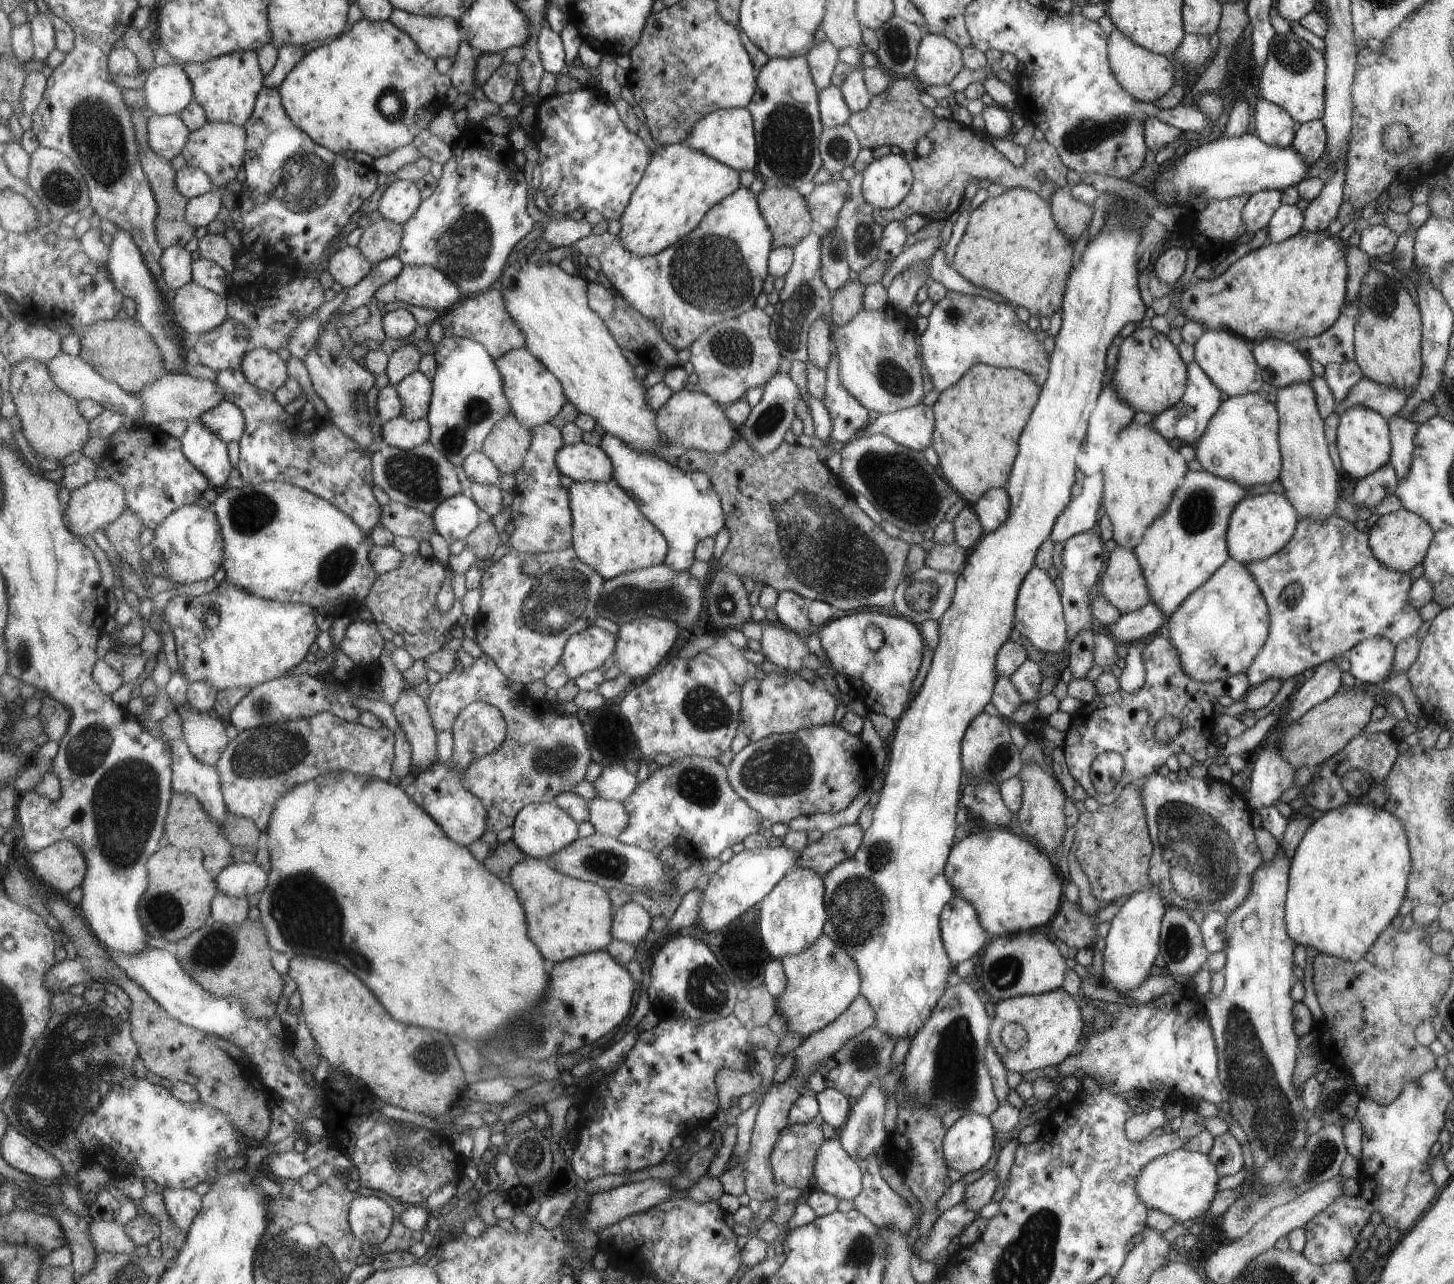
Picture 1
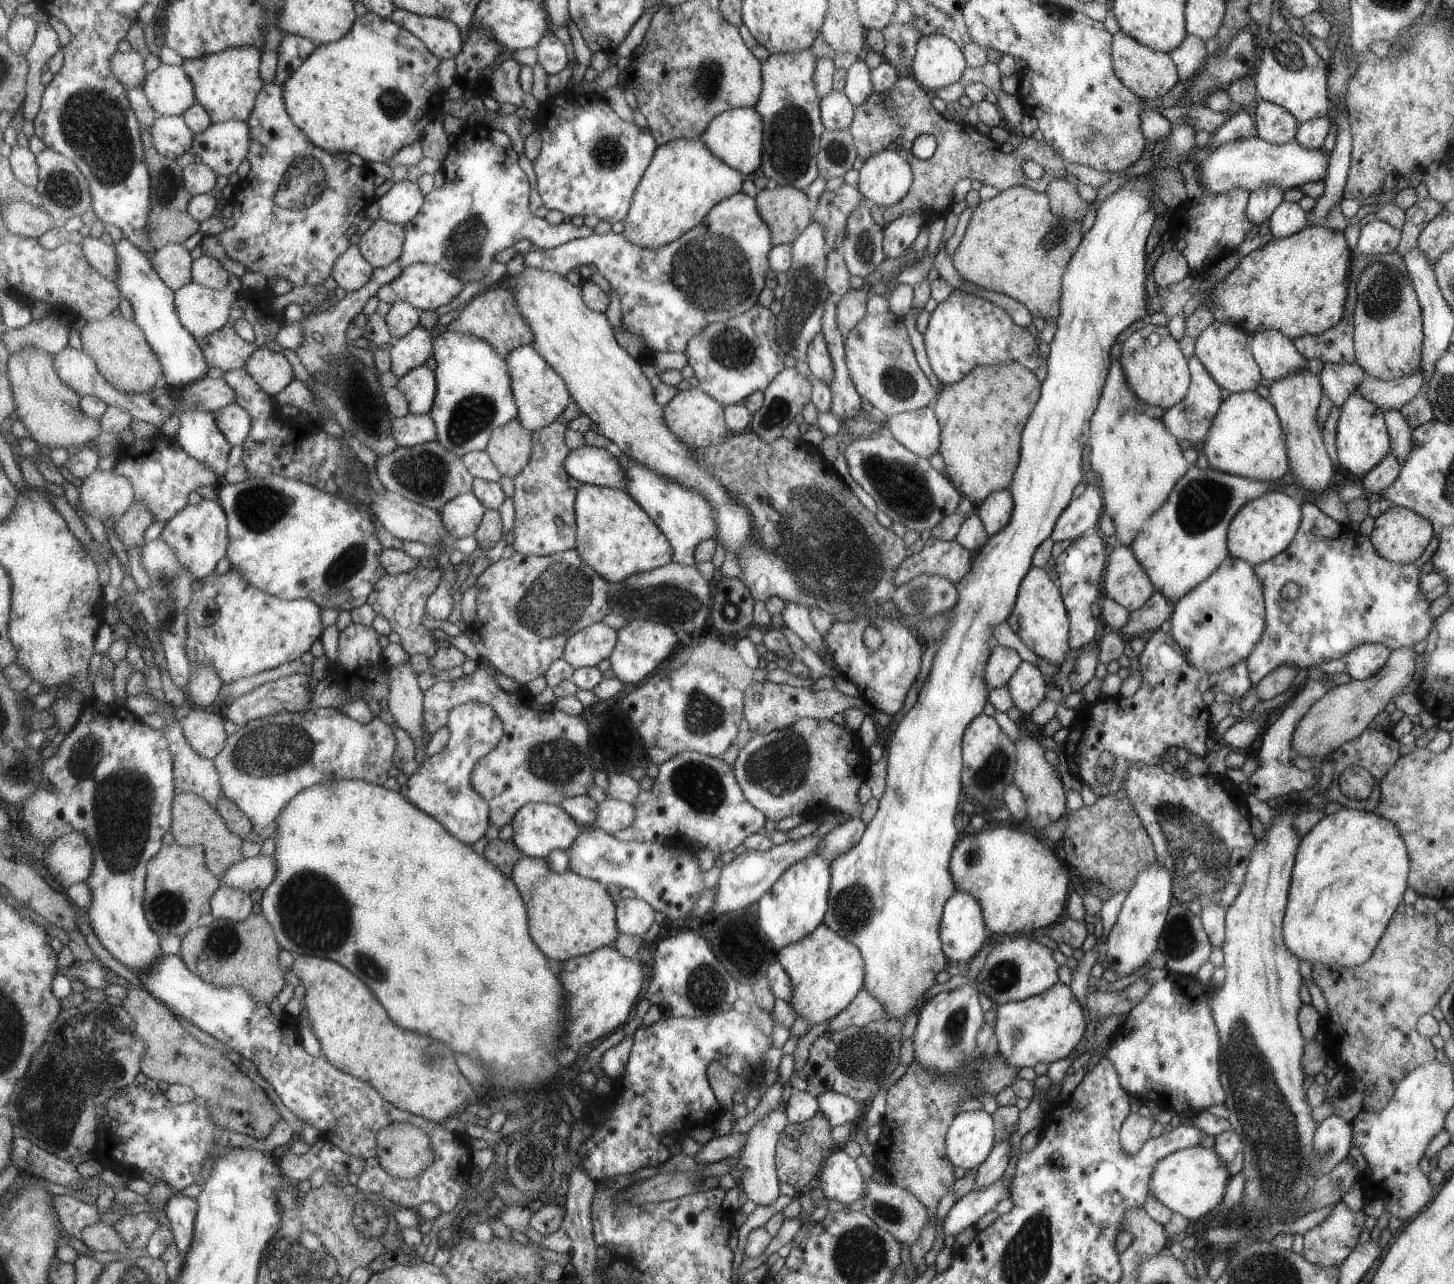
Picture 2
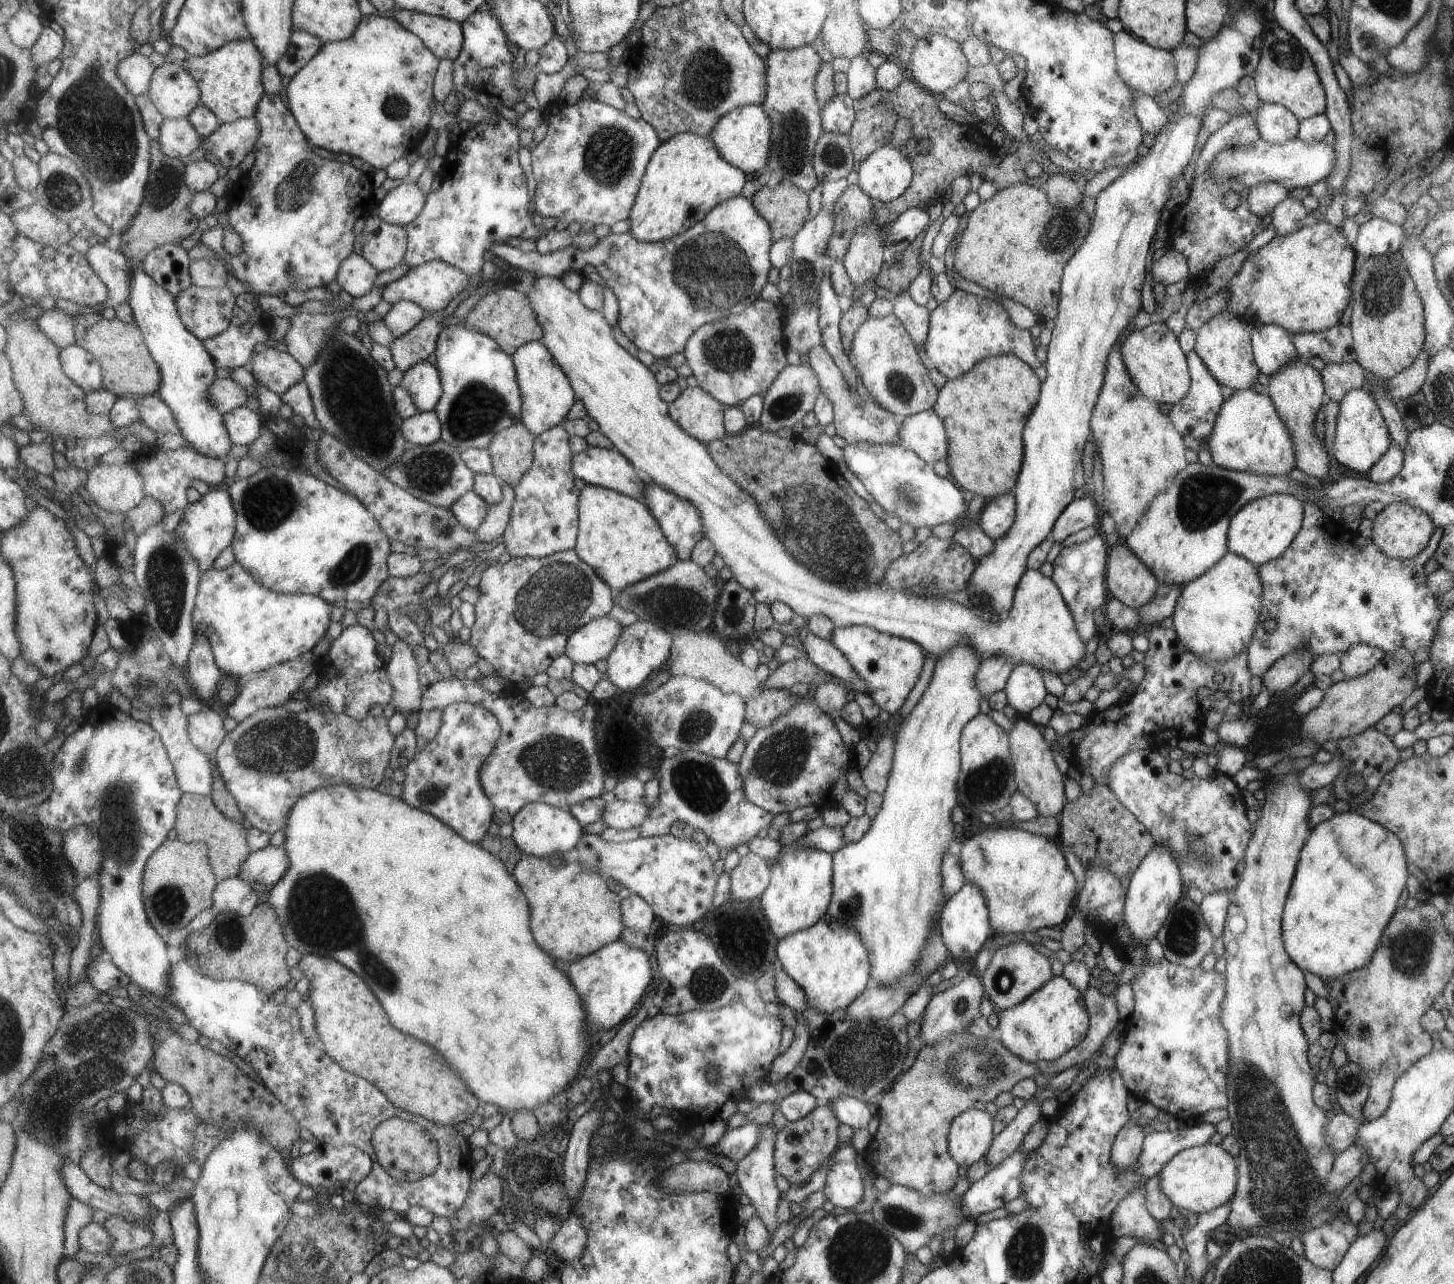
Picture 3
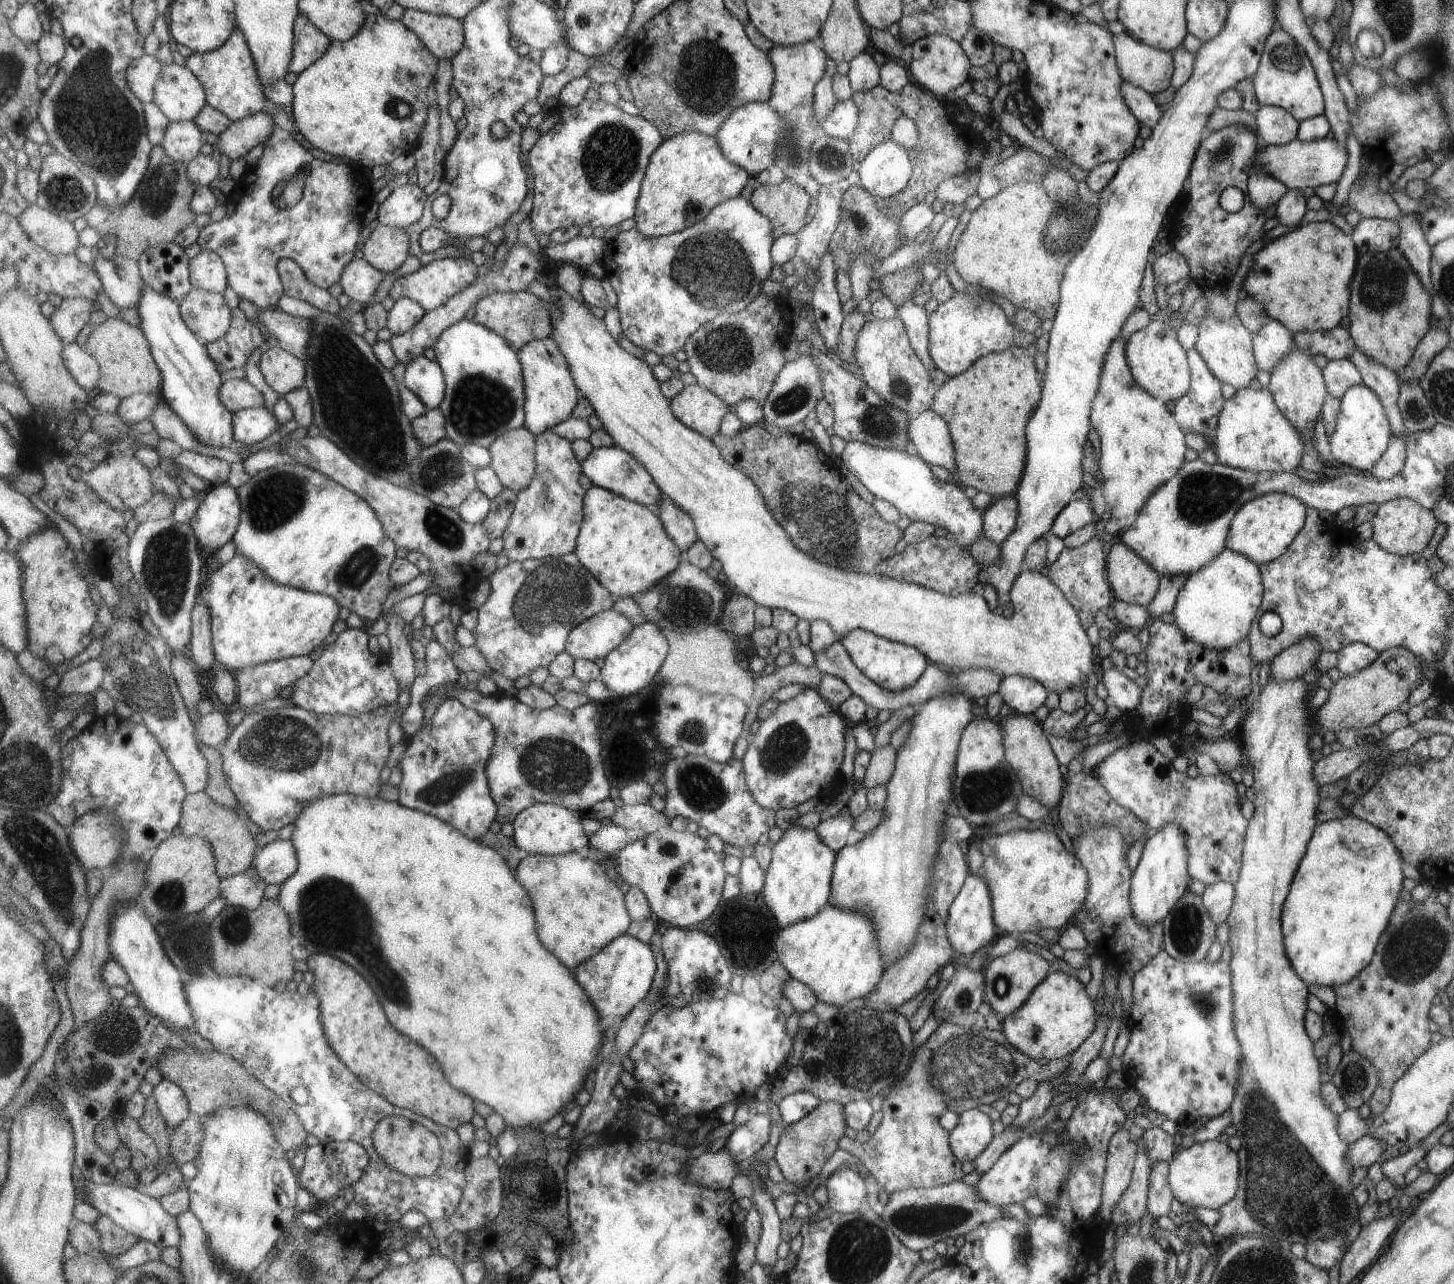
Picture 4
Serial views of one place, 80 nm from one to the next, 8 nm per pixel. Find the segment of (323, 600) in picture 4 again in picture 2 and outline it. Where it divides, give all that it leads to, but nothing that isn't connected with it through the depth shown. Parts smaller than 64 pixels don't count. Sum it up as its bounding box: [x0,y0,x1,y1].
[185,569,325,684]

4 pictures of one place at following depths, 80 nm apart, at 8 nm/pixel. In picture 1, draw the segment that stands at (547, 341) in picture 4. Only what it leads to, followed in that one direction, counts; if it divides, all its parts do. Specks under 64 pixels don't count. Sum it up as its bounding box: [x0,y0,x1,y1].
[496,346,568,429]

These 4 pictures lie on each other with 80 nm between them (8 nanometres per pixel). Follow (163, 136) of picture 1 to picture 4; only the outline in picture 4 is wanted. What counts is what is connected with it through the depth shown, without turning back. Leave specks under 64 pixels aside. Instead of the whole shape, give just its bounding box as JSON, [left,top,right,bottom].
[162,121,204,163]

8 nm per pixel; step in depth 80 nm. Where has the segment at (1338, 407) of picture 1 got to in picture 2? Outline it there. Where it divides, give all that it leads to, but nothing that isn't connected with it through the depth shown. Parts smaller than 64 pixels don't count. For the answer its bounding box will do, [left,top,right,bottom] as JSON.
[1356,365,1423,411]

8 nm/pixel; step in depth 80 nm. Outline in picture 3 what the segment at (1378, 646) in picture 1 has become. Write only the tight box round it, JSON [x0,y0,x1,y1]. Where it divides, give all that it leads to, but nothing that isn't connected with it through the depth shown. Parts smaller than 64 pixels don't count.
[1339,643,1385,677]

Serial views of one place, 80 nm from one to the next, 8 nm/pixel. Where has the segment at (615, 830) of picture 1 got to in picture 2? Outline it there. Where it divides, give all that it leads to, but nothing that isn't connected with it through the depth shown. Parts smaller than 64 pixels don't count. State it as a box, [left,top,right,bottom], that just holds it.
[594,799,636,834]

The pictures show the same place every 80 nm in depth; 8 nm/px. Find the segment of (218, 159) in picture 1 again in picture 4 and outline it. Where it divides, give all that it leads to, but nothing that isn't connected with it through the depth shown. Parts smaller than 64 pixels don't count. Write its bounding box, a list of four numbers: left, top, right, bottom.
[218,111,274,161]

